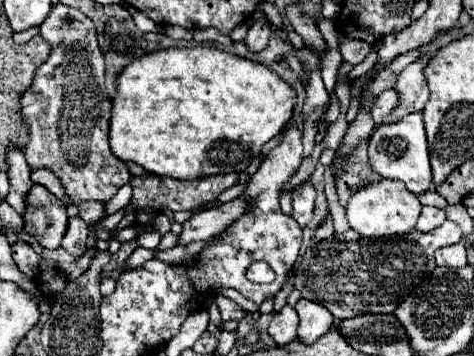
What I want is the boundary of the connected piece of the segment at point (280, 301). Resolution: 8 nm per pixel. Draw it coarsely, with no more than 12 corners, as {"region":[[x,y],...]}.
{"region":[[295,274],[289,276],[287,284],[275,296],[275,312],[287,304],[287,296],[293,290]]}

